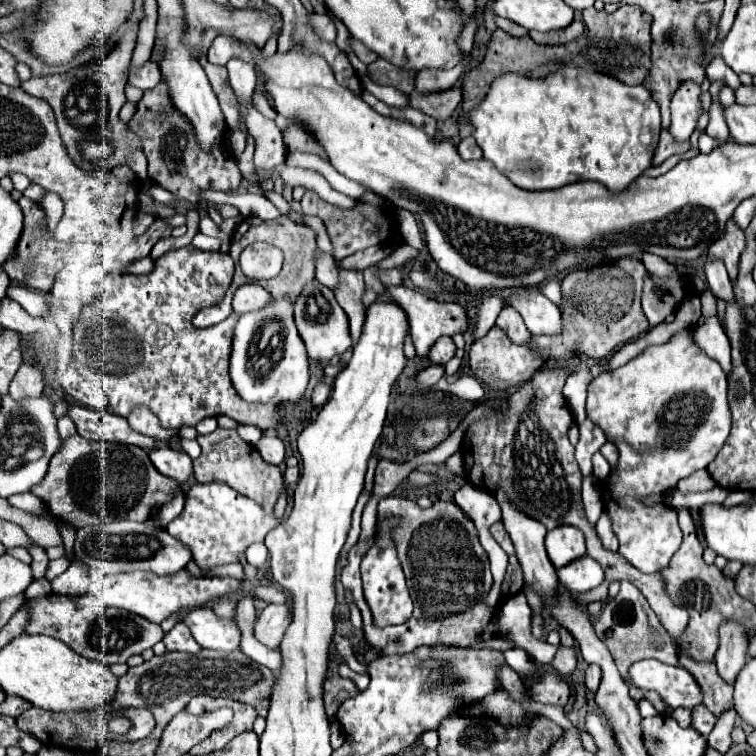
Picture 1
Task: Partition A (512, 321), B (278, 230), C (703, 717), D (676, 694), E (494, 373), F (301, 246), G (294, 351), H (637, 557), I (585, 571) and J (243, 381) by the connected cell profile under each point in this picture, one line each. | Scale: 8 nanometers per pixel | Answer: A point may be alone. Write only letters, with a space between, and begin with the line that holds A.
A
B F
C
D
E
G J
H
I

